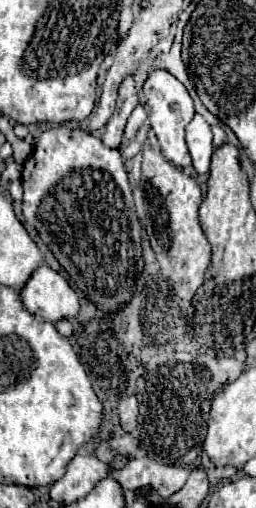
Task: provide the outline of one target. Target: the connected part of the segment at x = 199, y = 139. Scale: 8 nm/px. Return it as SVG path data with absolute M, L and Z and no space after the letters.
M196 114L186 126L186 144L196 172L206 174L210 168L210 156L214 148L212 148L212 130L200 114Z

